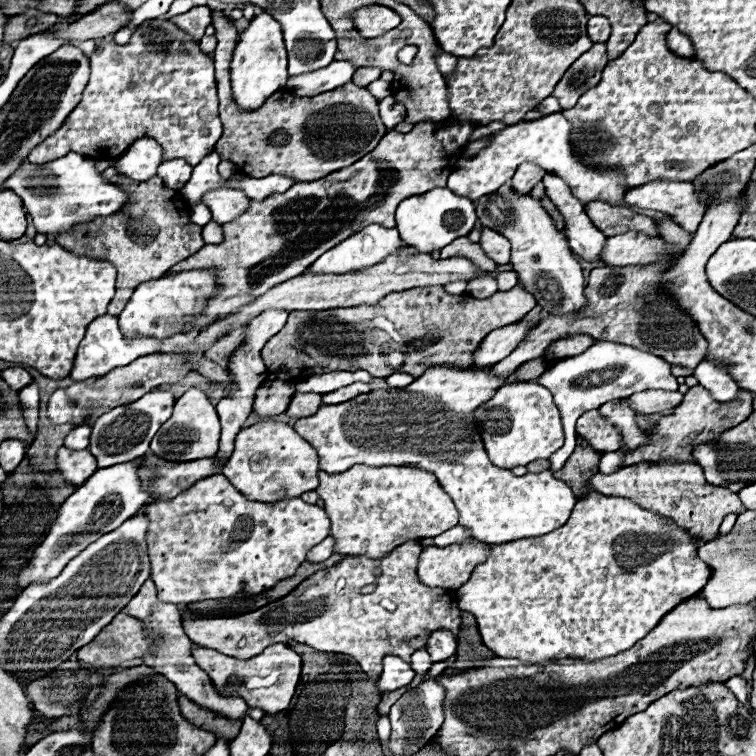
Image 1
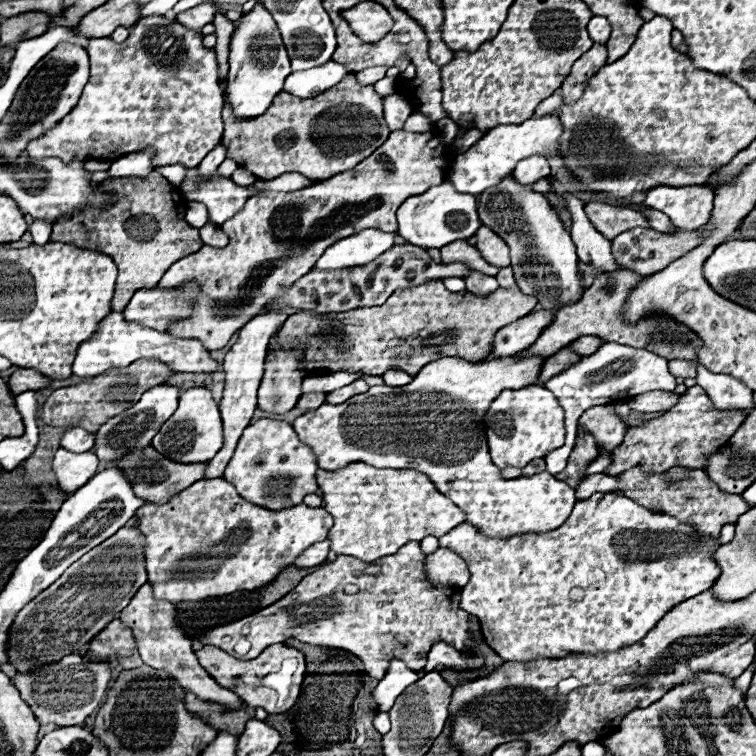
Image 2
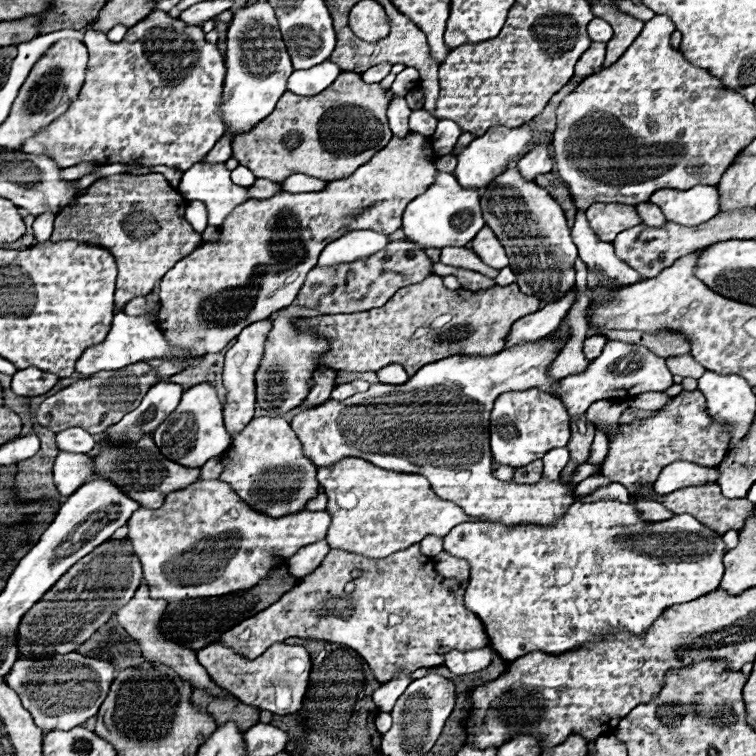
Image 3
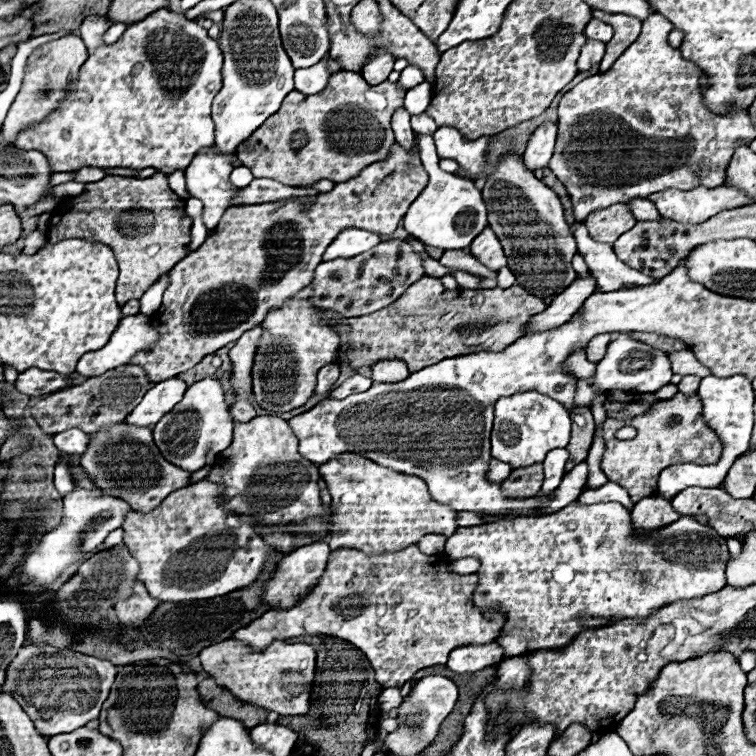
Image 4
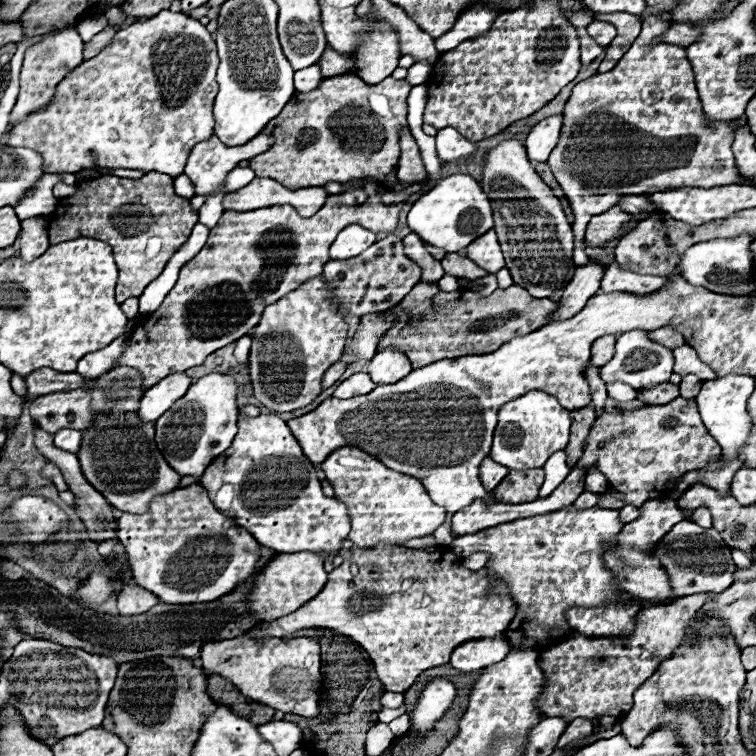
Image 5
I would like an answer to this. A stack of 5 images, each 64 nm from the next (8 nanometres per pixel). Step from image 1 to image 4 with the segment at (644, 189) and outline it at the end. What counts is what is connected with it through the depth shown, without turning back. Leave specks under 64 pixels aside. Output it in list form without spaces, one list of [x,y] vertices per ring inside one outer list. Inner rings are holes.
[[[728,186],[692,188],[692,190],[662,190],[650,196],[662,218],[680,224],[702,224],[722,210],[752,204],[740,190]]]

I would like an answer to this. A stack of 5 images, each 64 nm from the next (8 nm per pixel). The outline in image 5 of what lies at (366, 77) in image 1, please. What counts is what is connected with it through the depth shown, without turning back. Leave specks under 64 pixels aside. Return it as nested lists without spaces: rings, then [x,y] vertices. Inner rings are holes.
[[[377,20],[375,24],[372,24],[366,30],[366,36],[362,38],[362,44],[360,44],[360,48],[356,48],[354,56],[340,56],[338,52],[332,52],[332,48],[326,48],[324,56],[320,58],[318,64],[320,64],[322,74],[326,78],[336,76],[336,74],[356,74],[364,82],[376,84],[376,82],[382,82],[384,78],[388,78],[398,68],[398,62],[401,57],[402,54],[400,54],[396,32],[388,26],[385,20]]]

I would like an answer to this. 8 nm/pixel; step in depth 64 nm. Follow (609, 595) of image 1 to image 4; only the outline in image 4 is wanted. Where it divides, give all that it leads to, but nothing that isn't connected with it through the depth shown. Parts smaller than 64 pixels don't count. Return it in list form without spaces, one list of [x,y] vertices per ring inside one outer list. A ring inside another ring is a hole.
[[[600,502],[600,504],[568,504],[566,508],[548,514],[548,516],[536,516],[536,520],[532,518],[524,518],[524,520],[494,520],[488,524],[480,524],[480,526],[468,526],[468,528],[456,528],[456,532],[452,536],[448,536],[446,540],[446,554],[452,558],[478,558],[480,560],[480,568],[478,568],[478,584],[476,590],[472,594],[474,606],[478,610],[484,612],[484,616],[492,616],[492,614],[502,614],[504,616],[504,624],[496,636],[496,642],[502,646],[504,650],[504,658],[514,658],[514,656],[522,656],[522,654],[530,654],[532,650],[560,650],[566,648],[570,642],[574,642],[586,628],[584,620],[580,618],[582,614],[592,616],[592,618],[610,618],[610,620],[646,620],[650,614],[654,614],[656,610],[678,602],[678,600],[690,600],[690,598],[700,598],[712,592],[718,592],[720,588],[724,588],[724,576],[726,576],[726,562],[730,558],[728,548],[726,548],[726,538],[722,538],[720,534],[716,534],[716,530],[712,530],[710,526],[704,526],[700,522],[696,522],[692,516],[680,516],[676,522],[666,524],[654,532],[648,534],[636,534],[634,526],[632,526],[632,518],[630,512],[618,504],[618,502]]]

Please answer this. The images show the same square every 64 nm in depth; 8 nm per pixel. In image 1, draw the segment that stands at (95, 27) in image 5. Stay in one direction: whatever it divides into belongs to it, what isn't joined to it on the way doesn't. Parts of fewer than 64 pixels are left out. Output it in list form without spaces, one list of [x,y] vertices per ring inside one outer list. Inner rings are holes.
[[[142,22],[126,46],[100,40],[90,56],[90,68],[90,82],[80,104],[56,134],[30,152],[28,162],[46,164],[68,152],[114,160],[136,136],[152,136],[164,148],[164,160],[184,158],[196,166],[222,136],[212,56],[202,54],[172,22]]]

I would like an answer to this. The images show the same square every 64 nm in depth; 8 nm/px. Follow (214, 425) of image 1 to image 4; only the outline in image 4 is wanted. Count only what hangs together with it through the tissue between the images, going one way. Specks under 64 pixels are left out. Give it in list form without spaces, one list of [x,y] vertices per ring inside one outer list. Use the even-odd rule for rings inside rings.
[[[204,378],[192,384],[180,404],[176,404],[176,408],[172,408],[172,412],[168,412],[168,416],[164,416],[154,428],[154,442],[162,456],[188,472],[196,472],[204,464],[210,464],[222,450],[230,446],[232,440],[234,424],[228,408],[230,406],[224,398],[220,380]]]

